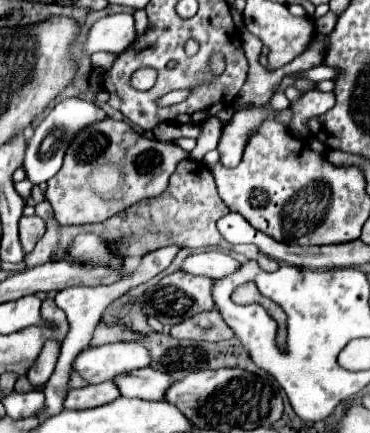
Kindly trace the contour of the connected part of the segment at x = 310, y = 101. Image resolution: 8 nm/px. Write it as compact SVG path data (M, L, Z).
M307 92L307 94L303 94L299 100L295 100L289 106L289 110L293 112L289 128L295 128L303 136L311 138L309 120L315 116L323 116L327 110L331 110L335 106L335 102L333 92Z

